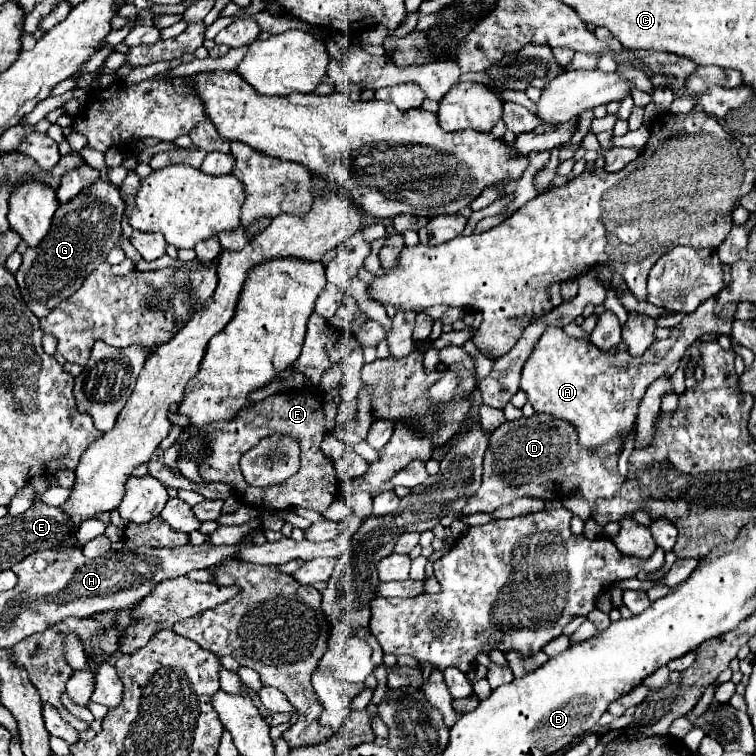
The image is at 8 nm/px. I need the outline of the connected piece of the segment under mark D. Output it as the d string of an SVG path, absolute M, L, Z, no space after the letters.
M533 414L531 418L505 422L491 434L483 460L483 484L475 496L469 498L463 514L491 514L523 496L563 500L575 490L579 490L593 506L597 498L613 498L621 484L623 476L619 472L609 474L601 462L601 454L581 450L573 426L561 422L561 418L549 418L549 414Z

